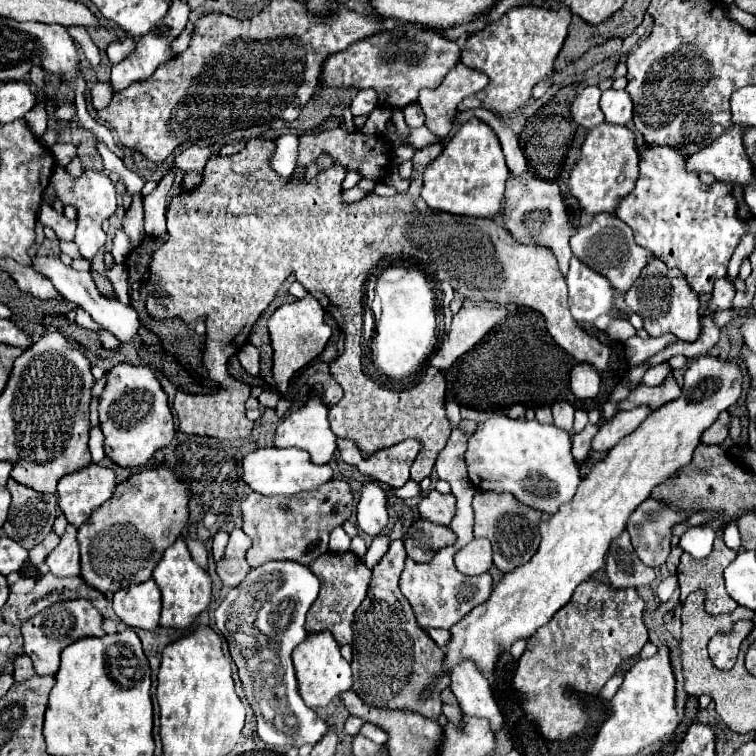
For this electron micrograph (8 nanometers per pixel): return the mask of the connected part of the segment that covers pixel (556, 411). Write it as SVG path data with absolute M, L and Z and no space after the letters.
M557 402L553 406L553 418L555 418L555 426L561 430L567 430L569 434L573 434L573 412L575 408L567 402Z

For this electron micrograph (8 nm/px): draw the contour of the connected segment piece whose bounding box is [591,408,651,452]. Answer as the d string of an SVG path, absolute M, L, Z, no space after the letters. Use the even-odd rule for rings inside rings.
M633 408L627 412L617 412L613 420L599 426L597 436L591 440L591 450L609 452L619 440L629 436L639 428L639 424L651 414L649 408Z

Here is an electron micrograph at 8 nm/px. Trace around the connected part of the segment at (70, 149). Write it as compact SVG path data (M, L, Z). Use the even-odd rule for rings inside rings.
M55 144L51 146L51 154L55 156L57 166L67 166L77 156L77 146L75 144Z

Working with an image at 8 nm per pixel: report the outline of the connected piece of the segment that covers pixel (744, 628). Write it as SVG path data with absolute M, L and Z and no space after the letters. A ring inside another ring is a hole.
M738 621L731 634L713 636L709 642L709 658L713 660L713 664L721 670L733 668L739 654L739 646L749 636L751 630L753 630L753 622Z

